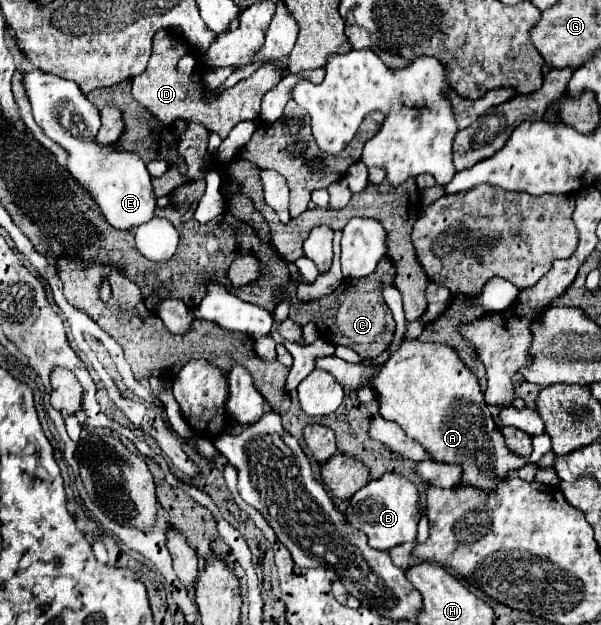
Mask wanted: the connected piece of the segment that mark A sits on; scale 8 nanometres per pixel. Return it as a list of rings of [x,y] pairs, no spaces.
[[[404,338],[398,350],[384,362],[380,374],[372,380],[370,386],[378,392],[378,404],[380,404],[378,412],[384,418],[396,422],[406,432],[408,438],[420,442],[432,460],[458,464],[462,468],[460,486],[472,486],[486,494],[494,494],[498,486],[508,478],[510,470],[516,470],[522,464],[526,464],[522,456],[512,454],[512,450],[506,446],[504,436],[500,434],[488,412],[476,376],[462,364],[458,354],[450,346],[430,344],[430,342],[424,344],[420,340]]]

